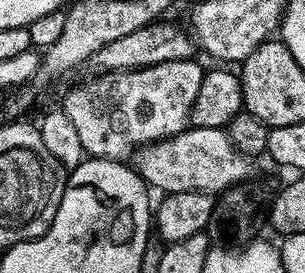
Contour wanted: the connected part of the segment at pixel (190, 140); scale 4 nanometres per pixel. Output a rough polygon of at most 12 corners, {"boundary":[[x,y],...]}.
{"boundary":[[222,128],[146,144],[134,167],[149,189],[219,194],[253,161]]}

